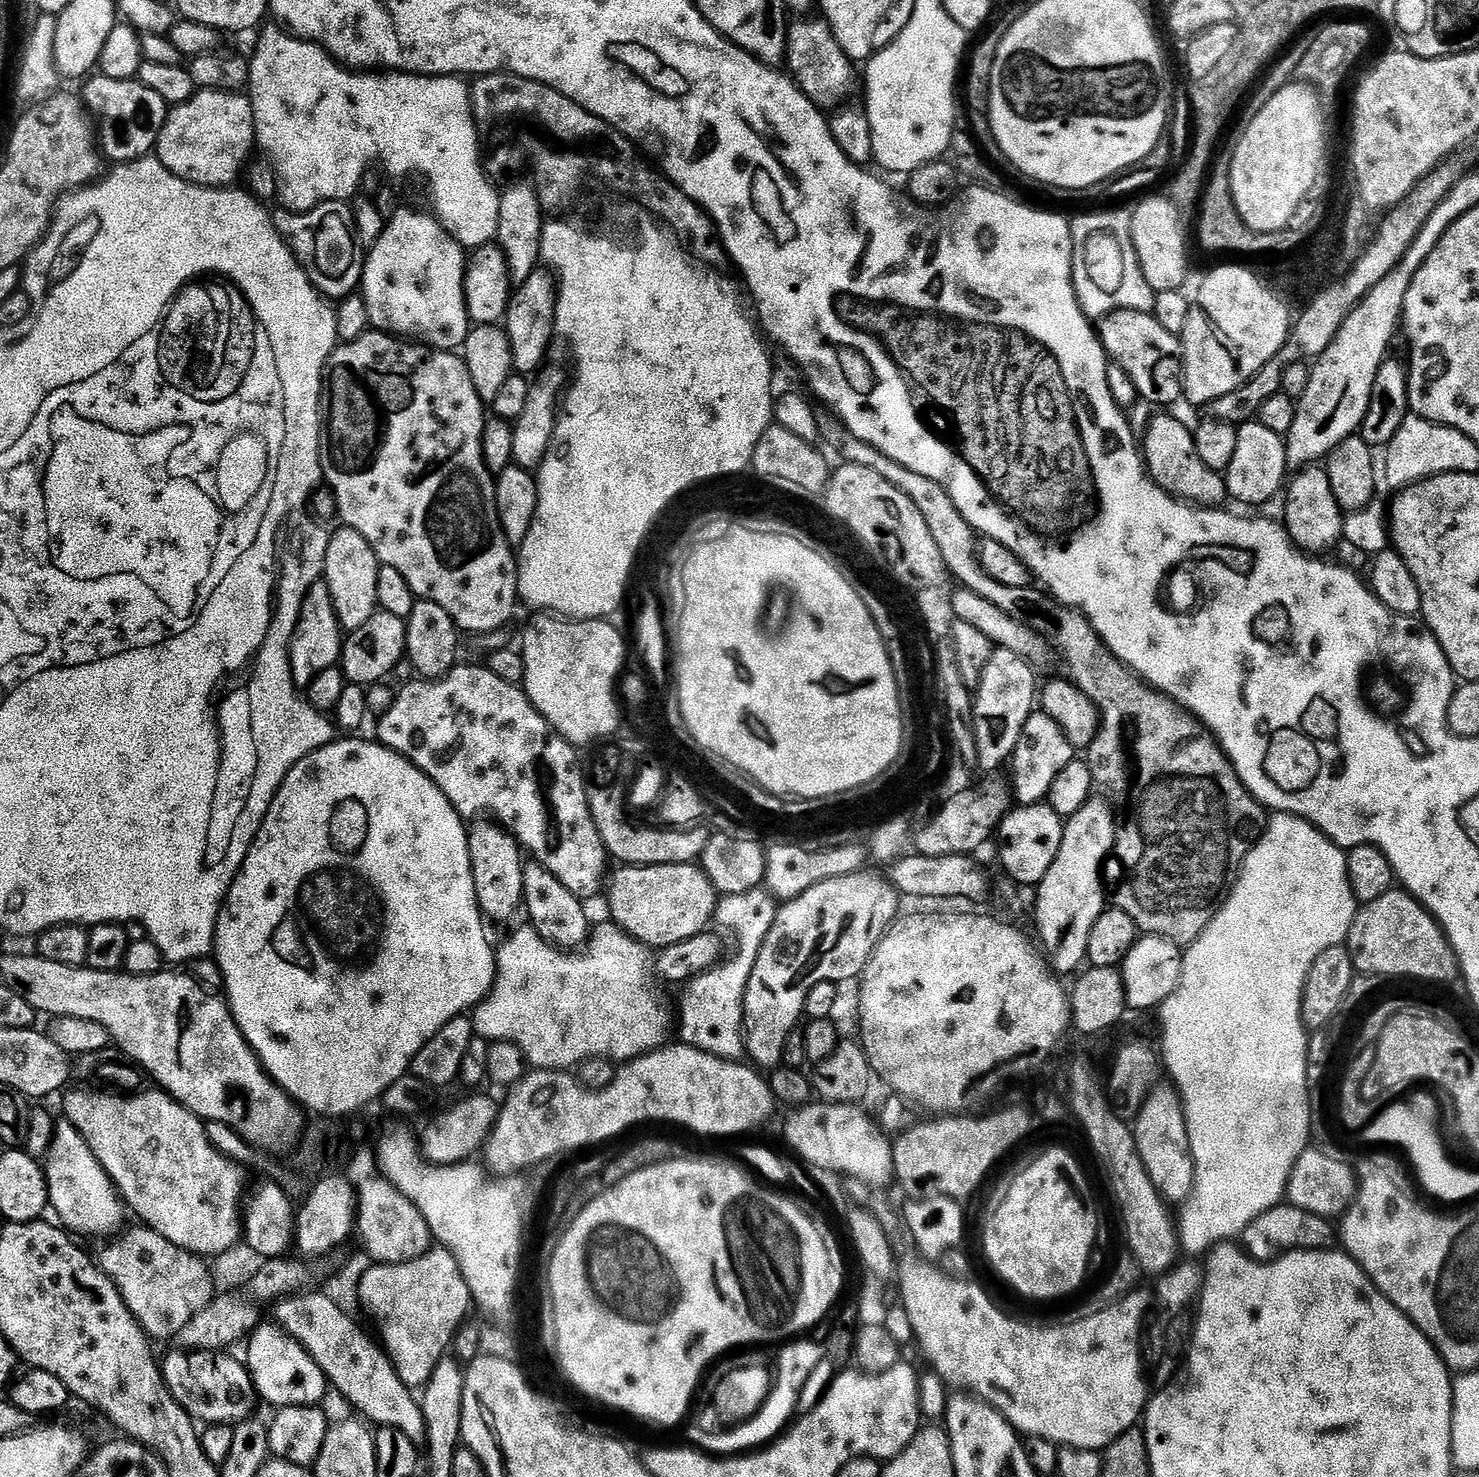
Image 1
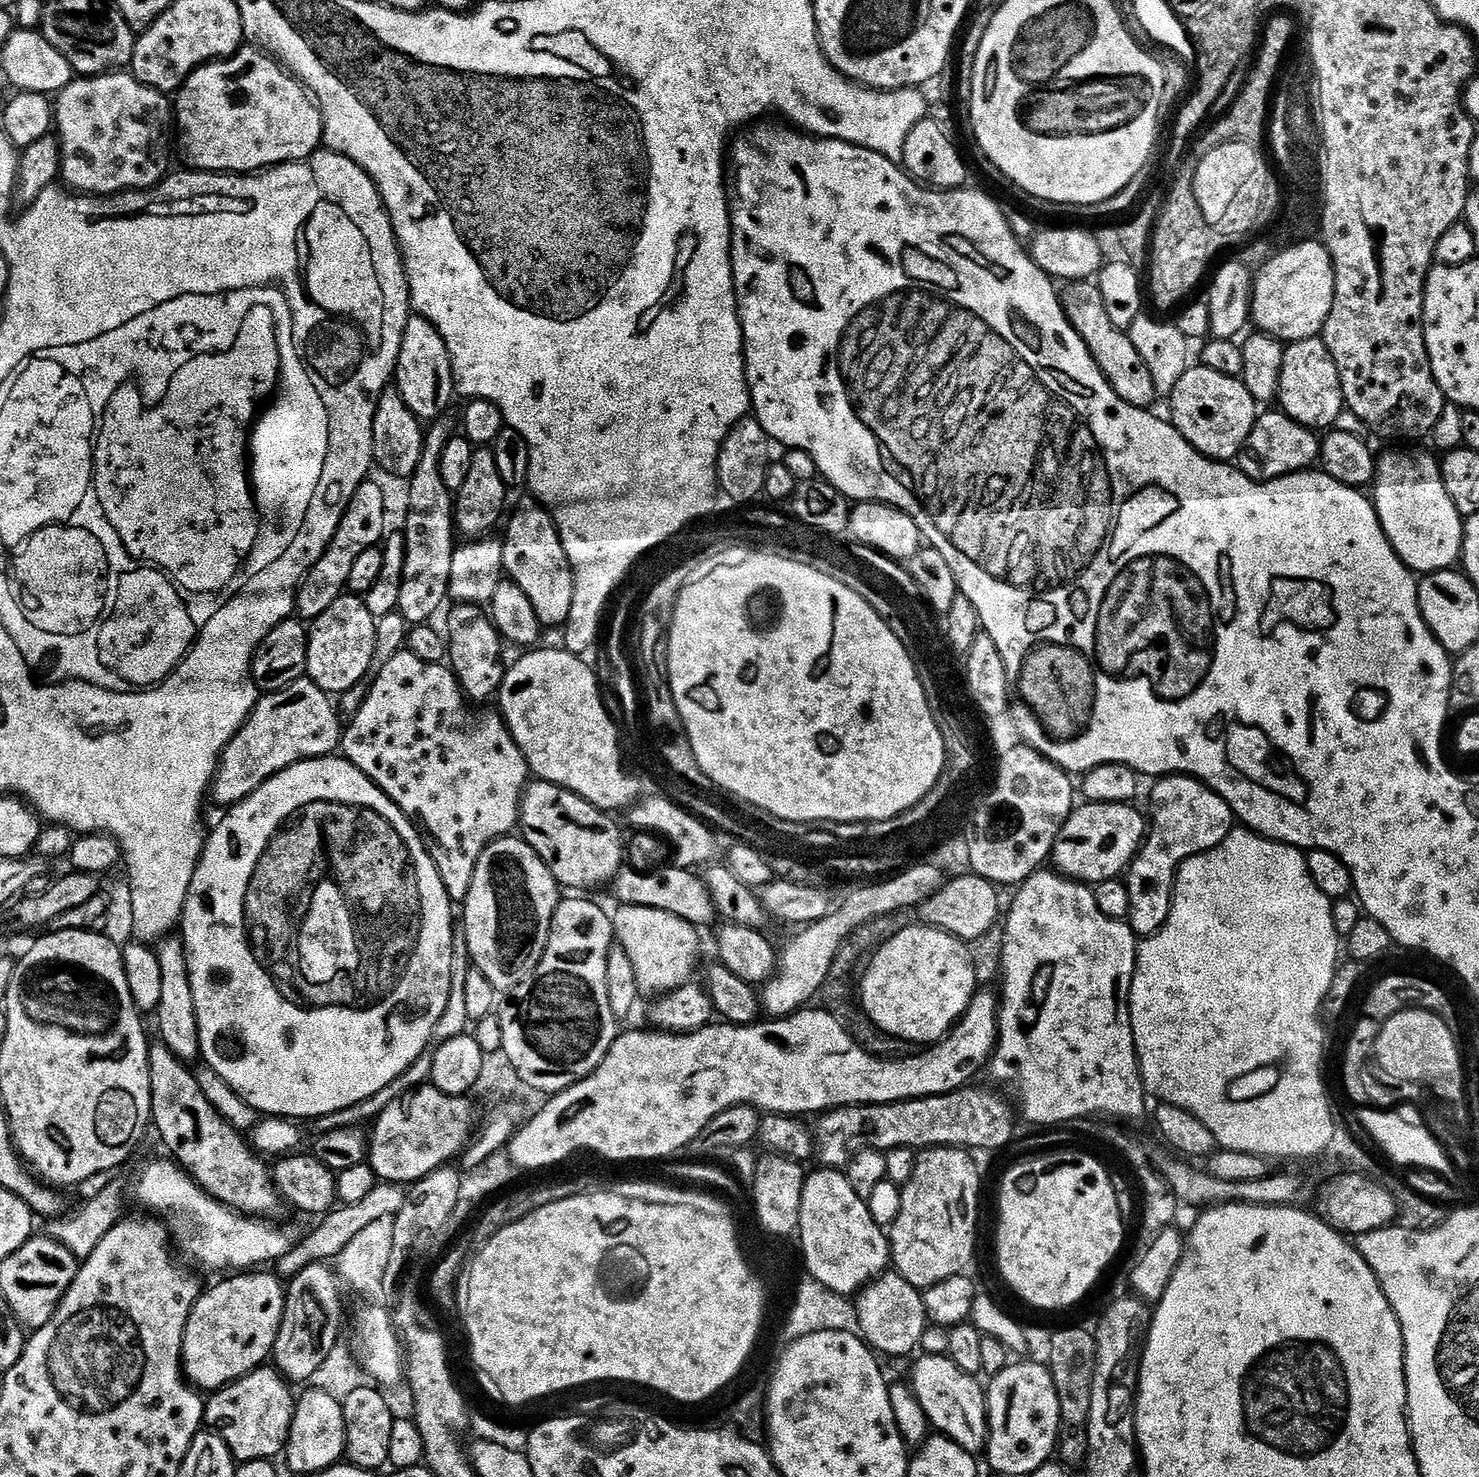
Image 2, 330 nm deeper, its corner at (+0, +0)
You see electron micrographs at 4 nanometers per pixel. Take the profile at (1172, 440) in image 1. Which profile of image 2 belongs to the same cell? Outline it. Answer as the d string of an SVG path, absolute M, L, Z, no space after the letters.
M1072 282L1065 288L1068 289L1063 289L1062 292L1064 313L1068 315L1068 320L1074 326L1074 330L1086 342L1093 361L1100 367L1101 377L1108 381L1108 386L1114 390L1114 394L1118 394L1118 398L1122 398L1130 406L1151 409L1152 403L1157 403L1158 400L1154 378L1150 378L1150 370L1146 370L1146 362L1142 362L1142 354L1138 354L1138 350L1134 350L1134 342L1128 337L1127 331L1117 328L1113 322L1110 322L1097 285L1092 282Z

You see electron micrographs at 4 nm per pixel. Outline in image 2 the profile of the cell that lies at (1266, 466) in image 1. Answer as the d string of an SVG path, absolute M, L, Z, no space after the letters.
M1283 410L1261 411L1238 457L1238 467L1251 480L1277 480L1311 469L1319 461L1321 437L1311 428L1294 422Z

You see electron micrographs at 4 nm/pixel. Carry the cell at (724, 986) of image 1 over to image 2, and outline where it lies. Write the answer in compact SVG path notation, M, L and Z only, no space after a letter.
M625 904L611 913L615 943L626 950L626 958L634 966L634 978L641 993L673 992L693 979L696 955L700 952L701 933L690 922L670 914L666 910L654 910L646 906Z

